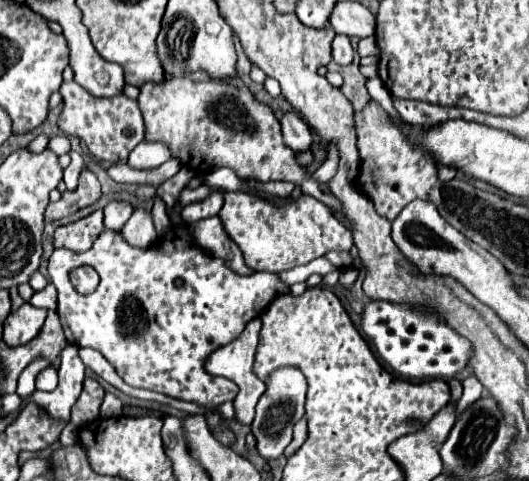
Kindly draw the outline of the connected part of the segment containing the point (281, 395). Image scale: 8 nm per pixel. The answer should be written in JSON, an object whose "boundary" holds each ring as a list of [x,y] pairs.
{"boundary":[[[289,366],[279,368],[269,376],[267,390],[257,402],[257,414],[251,424],[251,432],[257,440],[257,452],[263,460],[267,462],[277,460],[283,454],[285,446],[291,442],[293,426],[305,414],[305,408],[303,408],[305,392],[307,392],[307,382],[305,382],[305,376],[297,368],[289,368]]]}

